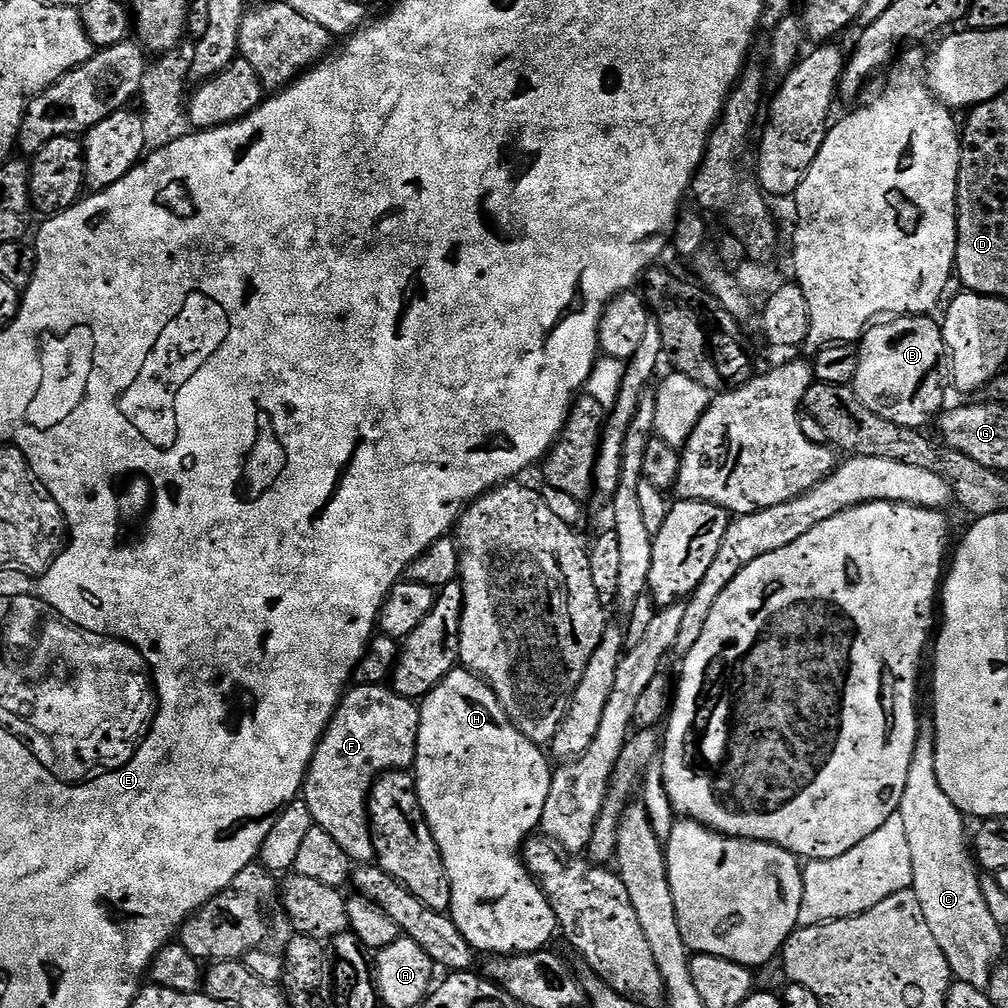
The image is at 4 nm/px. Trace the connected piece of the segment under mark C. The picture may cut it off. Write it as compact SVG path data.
M921 719L916 733L914 758L910 760L910 774L906 776L906 794L902 794L898 813L906 821L906 838L910 841L910 862L914 866L911 891L916 893L918 902L922 902L922 914L926 914L926 923L930 925L938 946L942 946L942 954L946 954L946 962L953 977L966 986L984 990L988 987L992 972L1001 963L1005 929L994 922L994 914L990 914L982 894L981 873L970 847L970 832L964 829L966 817L958 810L958 806L954 806L954 802L950 802L950 798L946 798L946 790L942 790L938 783L938 770L934 770L935 749L936 728L931 719Z

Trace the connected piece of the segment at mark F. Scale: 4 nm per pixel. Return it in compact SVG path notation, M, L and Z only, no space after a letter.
M356 684L351 690L345 691L344 699L336 707L336 715L328 724L328 731L316 747L302 785L302 799L310 810L313 823L326 830L343 848L349 847L348 834L369 833L368 796L374 781L385 772L408 770L415 765L419 725L420 709L417 701L402 698L387 687Z

